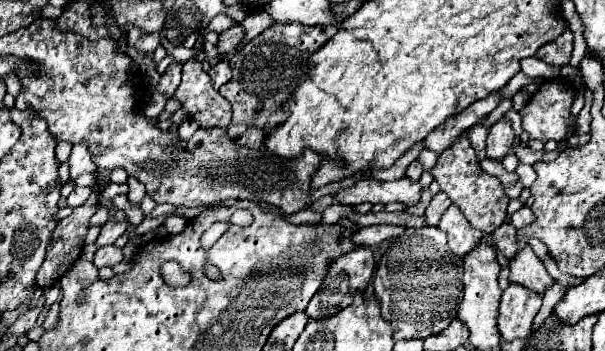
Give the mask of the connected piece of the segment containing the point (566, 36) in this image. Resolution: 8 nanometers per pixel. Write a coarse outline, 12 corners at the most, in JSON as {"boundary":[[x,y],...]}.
{"boundary":[[572,30],[538,48],[536,58],[552,66],[570,60]]}

